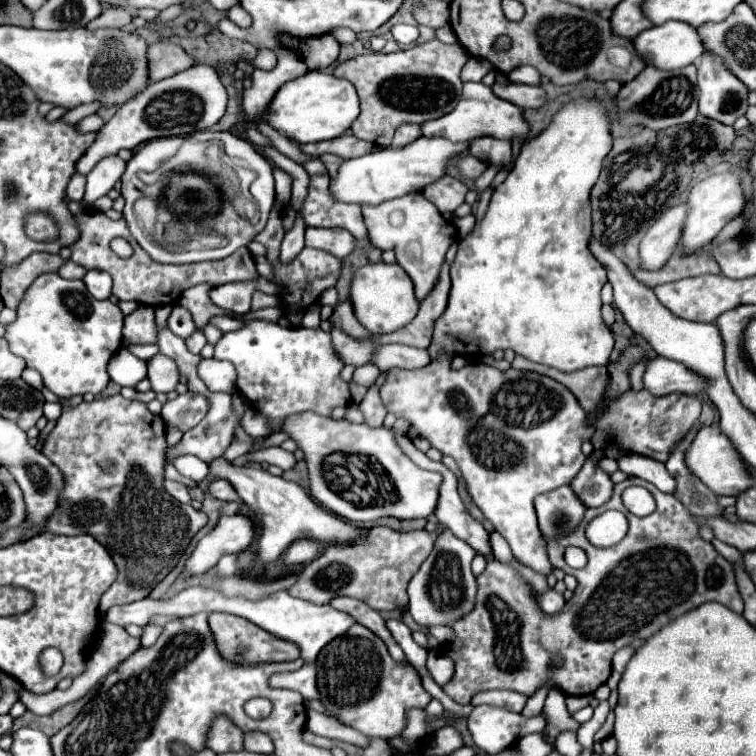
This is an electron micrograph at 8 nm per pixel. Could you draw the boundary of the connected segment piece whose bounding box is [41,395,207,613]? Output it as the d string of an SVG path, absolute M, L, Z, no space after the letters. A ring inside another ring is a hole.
M113 395L81 403L75 409L63 407L55 429L41 445L41 453L59 467L65 479L57 509L43 531L93 535L117 565L117 579L101 597L101 613L113 605L145 599L177 565L193 535L207 523L203 511L173 501L163 489L165 435L165 421L161 415L153 415L143 401Z

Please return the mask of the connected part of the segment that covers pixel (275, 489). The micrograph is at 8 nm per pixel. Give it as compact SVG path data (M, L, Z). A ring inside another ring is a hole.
M213 459L209 463L209 473L227 479L239 493L239 497L247 503L251 509L251 515L257 519L259 535L257 535L257 563L259 565L271 565L279 559L279 555L297 539L313 539L321 543L349 543L357 545L367 539L367 531L359 531L355 525L345 523L333 513L327 513L311 495L305 493L305 489L293 481L287 481L283 477L275 477L269 471L261 467L235 467L227 463L225 459Z

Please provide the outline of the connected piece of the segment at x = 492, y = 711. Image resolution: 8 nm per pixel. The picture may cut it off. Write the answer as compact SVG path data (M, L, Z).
M479 705L471 711L467 725L473 735L475 747L491 755L515 745L521 737L529 733L541 733L546 722L542 714L525 719L523 715L511 713L507 709Z

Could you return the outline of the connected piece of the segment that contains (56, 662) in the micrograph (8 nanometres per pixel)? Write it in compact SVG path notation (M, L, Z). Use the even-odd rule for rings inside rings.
M53 647L41 651L39 665L41 665L41 671L43 671L45 675L57 673L57 671L61 669L61 665L63 665L63 655L61 655L61 651L59 651L59 649L53 649Z

